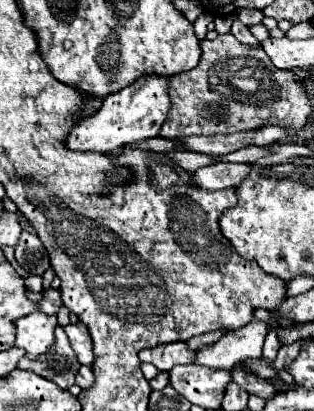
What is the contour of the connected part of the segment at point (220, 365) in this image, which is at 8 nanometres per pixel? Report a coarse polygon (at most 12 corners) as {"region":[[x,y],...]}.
{"region":[[267,323],[229,331],[197,349],[195,363],[233,369],[261,357]]}

